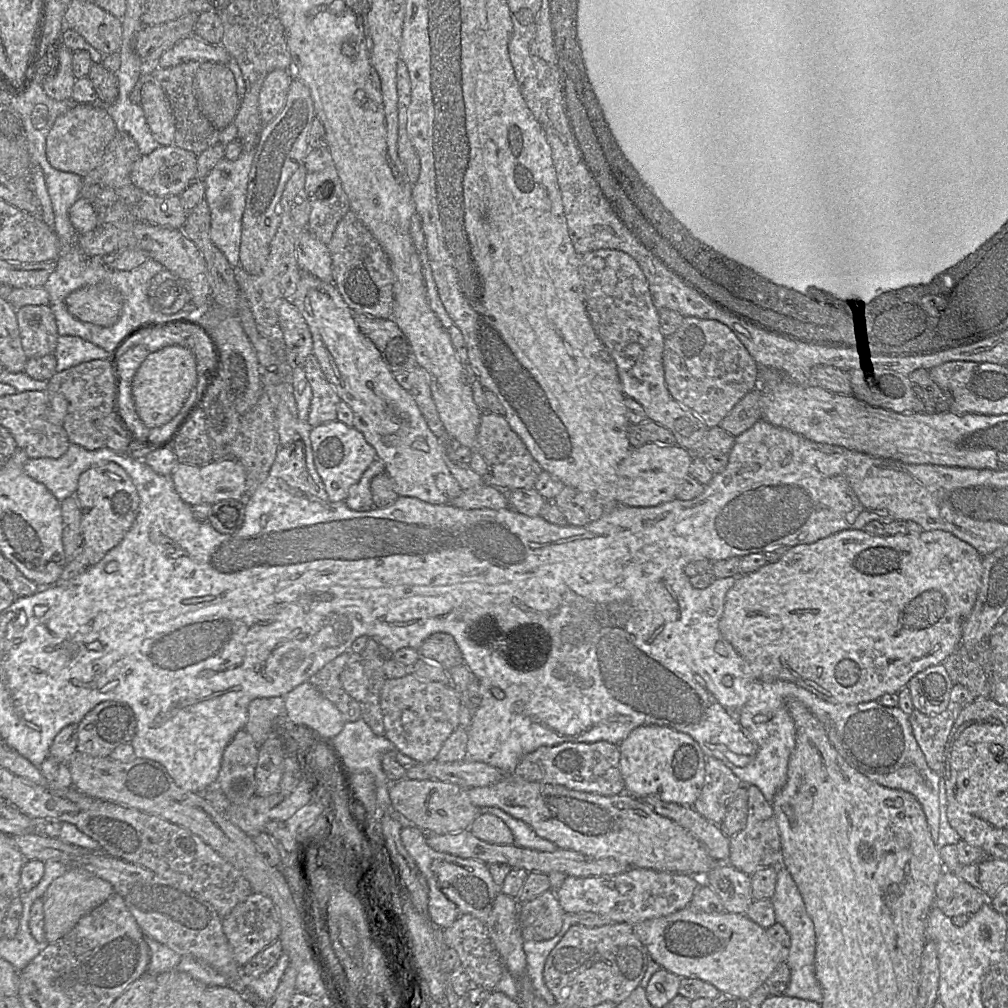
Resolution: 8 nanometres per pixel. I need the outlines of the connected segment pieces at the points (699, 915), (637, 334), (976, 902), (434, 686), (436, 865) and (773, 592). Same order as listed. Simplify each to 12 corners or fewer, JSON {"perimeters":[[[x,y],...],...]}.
{"perimeters":[[[745,914],[633,925],[680,978],[748,998],[785,951]],[[631,256],[579,257],[586,310],[625,396],[693,452],[708,427],[675,401],[666,338]],[[944,870],[934,905],[950,918],[972,915],[982,892]],[[410,669],[380,693],[385,737],[420,764],[459,727],[452,684]],[[403,827],[405,849],[426,879],[431,921],[463,914],[485,924],[501,892],[489,865],[435,851]],[[843,530],[737,576],[764,681],[899,693],[961,645],[983,556]]]}

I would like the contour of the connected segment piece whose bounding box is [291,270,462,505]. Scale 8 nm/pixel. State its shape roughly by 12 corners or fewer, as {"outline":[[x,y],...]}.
{"outline":[[300,270],[313,355],[399,496],[462,488],[334,283]]}

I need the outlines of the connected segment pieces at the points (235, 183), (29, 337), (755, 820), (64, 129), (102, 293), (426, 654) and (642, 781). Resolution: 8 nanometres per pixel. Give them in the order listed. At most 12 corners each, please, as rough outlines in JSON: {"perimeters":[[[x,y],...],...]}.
{"perimeters":[[[255,149],[222,158],[203,179],[210,238],[239,266]],[[49,305],[16,310],[27,359],[53,355],[59,338]],[[747,786],[747,821],[727,863],[751,876],[784,866],[772,804]],[[77,104],[56,118],[47,159],[84,177],[116,133],[102,106]],[[109,285],[70,293],[65,304],[76,319],[114,325],[123,300]],[[444,632],[426,638],[420,658],[448,671],[464,664],[454,638]],[[669,727],[618,746],[624,793],[693,806],[706,756]]]}

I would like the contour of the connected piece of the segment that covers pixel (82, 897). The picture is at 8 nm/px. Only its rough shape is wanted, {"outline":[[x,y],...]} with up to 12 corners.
{"outline":[[69,868],[42,897],[47,942],[63,938],[113,892]]}

